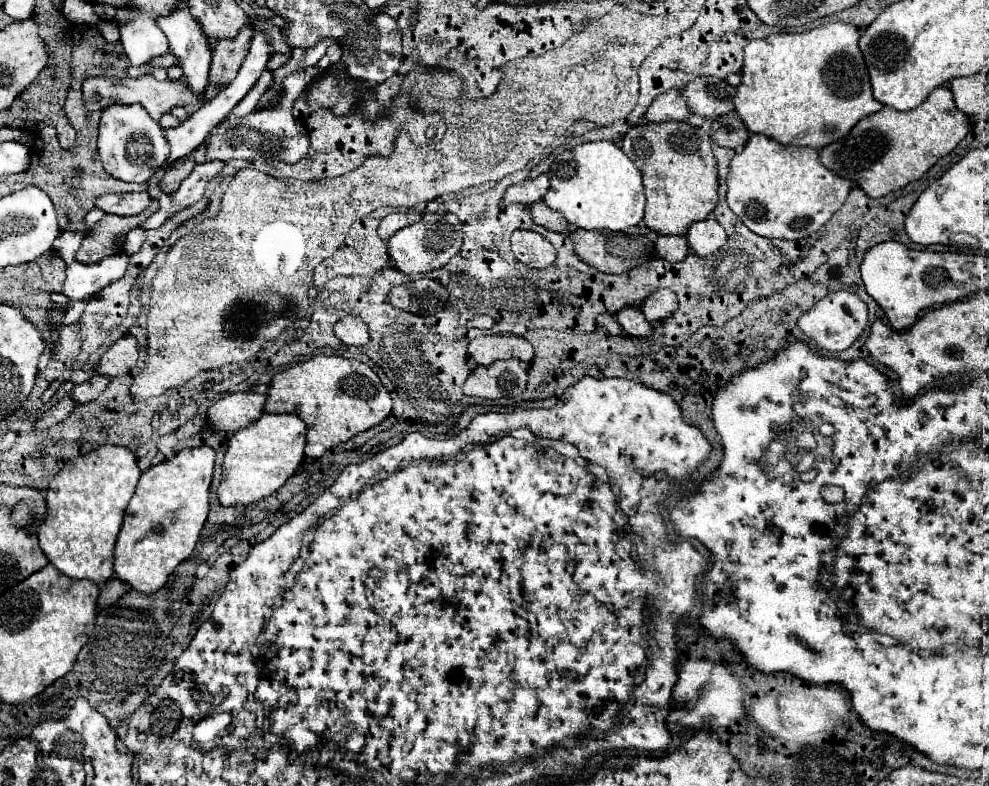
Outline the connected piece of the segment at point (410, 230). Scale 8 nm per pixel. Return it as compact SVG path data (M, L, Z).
M426 213L422 221L394 233L388 239L388 255L398 271L404 275L412 273L428 273L444 267L462 247L462 225L454 213Z

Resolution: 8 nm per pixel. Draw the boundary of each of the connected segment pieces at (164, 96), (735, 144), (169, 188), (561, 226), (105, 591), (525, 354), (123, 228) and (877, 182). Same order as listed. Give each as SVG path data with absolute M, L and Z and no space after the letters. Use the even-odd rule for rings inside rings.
M146 75L146 77L124 77L124 79L116 79L116 77L88 77L82 83L82 99L84 99L84 107L90 111L100 111L106 109L108 105L134 105L140 103L154 121L160 121L160 117L164 113L168 113L172 107L176 105L200 105L204 101L204 97L214 97L218 93L218 87L208 85L208 89L202 93L202 97L194 97L194 93L190 93L190 89L186 89L186 83L180 81L156 81L154 77Z
M728 113L722 117L714 119L712 125L712 139L720 145L720 147L728 147L728 149L742 149L746 145L750 137L750 131L746 129L746 125L738 119L736 113Z
M186 157L186 159L180 161L180 163L170 165L170 167L166 169L164 177L162 177L161 190L166 194L176 192L182 179L194 169L194 165L196 165L196 163L194 163L194 159L190 159L190 157Z
M540 201L540 203L534 203L534 205L530 207L530 211L532 211L534 221L536 221L538 225L542 225L544 229L556 231L556 233L568 233L568 231L570 231L570 225L568 225L568 221L562 217L562 213L546 207L542 201Z
M112 577L110 581L106 581L106 585L104 585L102 591L100 591L98 607L100 607L100 609L108 609L108 607L114 605L126 591L128 591L128 587L124 585L124 581L120 581L118 577Z
M482 335L470 341L468 355L476 361L476 365L492 365L496 359L520 359L530 363L534 357L532 345L514 335Z
M152 199L152 203L142 213L132 215L132 217L104 215L94 225L92 235L84 237L76 253L76 261L94 263L94 261L100 261L102 257L108 257L110 253L122 253L126 235L138 225L142 225L154 211L158 211L158 199Z
M938 87L928 95L928 99L920 107L912 111L902 113L892 107L882 107L878 113L868 115L850 131L848 137L844 137L842 141L836 141L834 145L828 145L828 149L822 149L820 159L838 177L854 181L860 189L864 189L868 197L884 197L886 193L898 191L900 187L920 179L932 165L936 165L938 159L948 155L968 135L970 127L972 127L970 117L956 109L950 89Z

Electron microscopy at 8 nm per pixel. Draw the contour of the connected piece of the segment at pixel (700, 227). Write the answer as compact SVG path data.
M706 219L706 221L694 223L688 229L686 239L688 239L688 245L690 245L692 253L696 253L700 257L708 257L726 243L728 235L726 235L724 227L718 221Z

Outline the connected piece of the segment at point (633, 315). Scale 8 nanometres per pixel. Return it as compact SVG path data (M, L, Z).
M626 307L616 313L618 323L622 325L624 333L630 337L648 337L652 335L652 325L644 319L642 311L636 307Z

